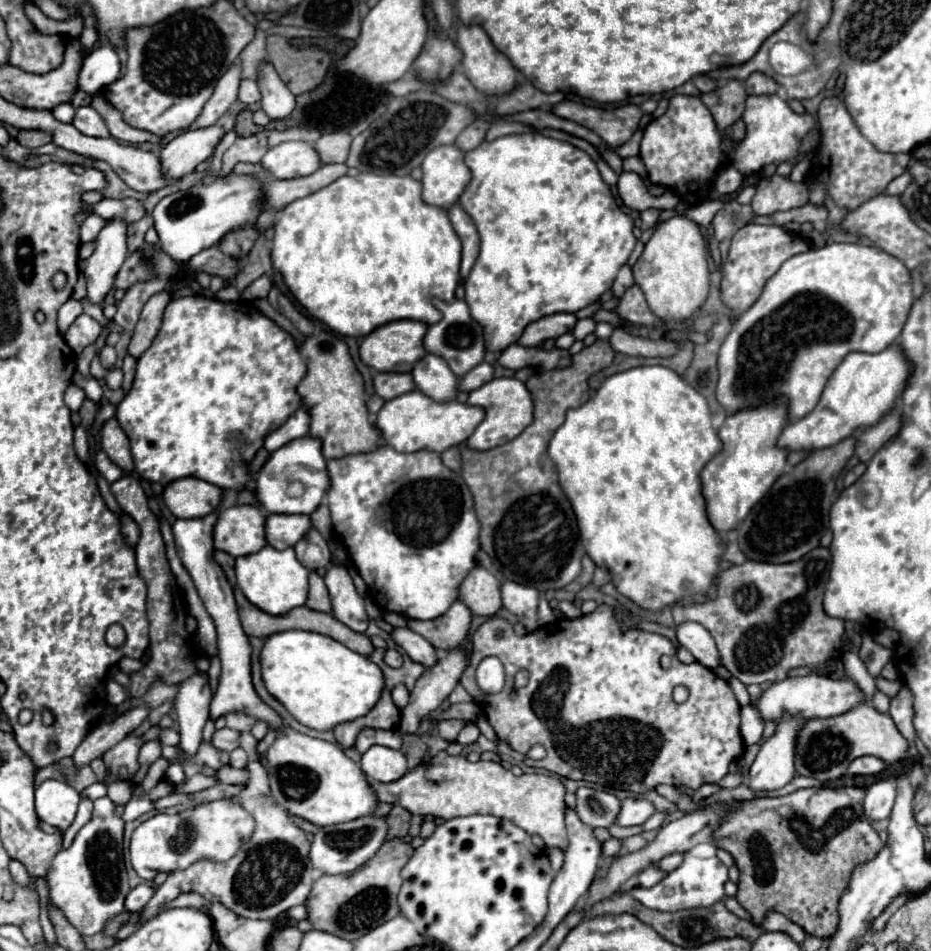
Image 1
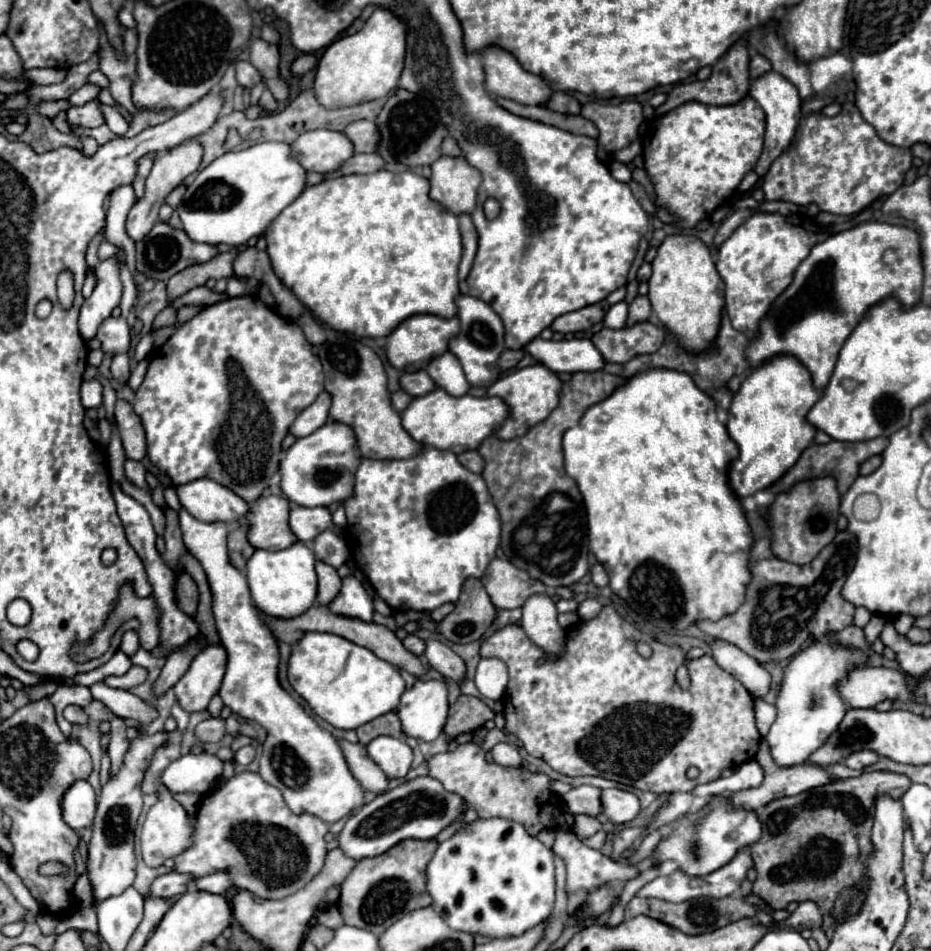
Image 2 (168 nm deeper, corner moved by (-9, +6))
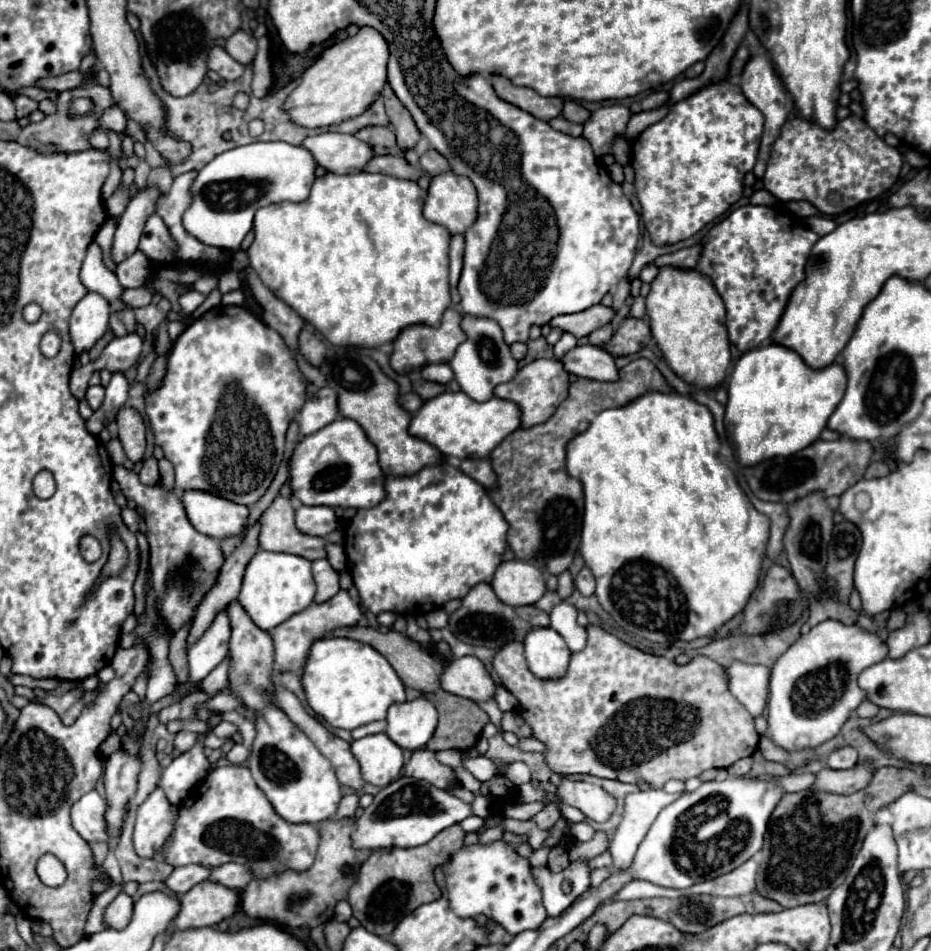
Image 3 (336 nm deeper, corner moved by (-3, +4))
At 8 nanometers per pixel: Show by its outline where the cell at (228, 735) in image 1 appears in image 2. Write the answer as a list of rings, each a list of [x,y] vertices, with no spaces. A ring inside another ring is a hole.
[[[210,717],[202,723],[196,725],[194,729],[194,735],[198,741],[202,743],[210,743],[210,741],[220,741],[224,735],[226,735],[226,729],[224,729],[224,719],[220,717]]]

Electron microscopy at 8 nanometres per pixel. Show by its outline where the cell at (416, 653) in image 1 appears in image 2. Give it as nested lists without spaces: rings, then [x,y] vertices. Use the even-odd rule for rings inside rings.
[[[426,641],[426,651],[424,651],[426,661],[430,667],[434,667],[444,679],[462,683],[466,679],[466,663],[462,657],[458,657],[448,645],[440,641]]]

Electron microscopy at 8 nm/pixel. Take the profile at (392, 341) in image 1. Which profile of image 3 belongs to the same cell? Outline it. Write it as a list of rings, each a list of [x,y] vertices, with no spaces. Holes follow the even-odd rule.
[[[446,309],[442,317],[440,327],[430,325],[410,325],[400,331],[400,335],[394,339],[394,351],[390,355],[390,365],[396,373],[406,373],[412,367],[420,369],[426,363],[448,363],[456,351],[456,347],[464,341],[464,331],[460,331],[460,311],[458,309]]]

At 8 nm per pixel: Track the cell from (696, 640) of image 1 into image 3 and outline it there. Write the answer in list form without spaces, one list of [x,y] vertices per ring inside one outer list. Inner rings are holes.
[[[734,661],[728,667],[728,687],[732,695],[754,715],[762,715],[768,699],[770,669],[764,665],[748,665]]]

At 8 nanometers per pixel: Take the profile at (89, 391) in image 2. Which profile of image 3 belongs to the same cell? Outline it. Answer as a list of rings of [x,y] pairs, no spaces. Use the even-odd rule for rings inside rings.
[[[102,385],[88,387],[88,391],[86,391],[86,401],[88,401],[88,405],[90,405],[92,411],[100,409],[100,405],[102,405],[102,401],[104,401],[104,387],[102,387]]]

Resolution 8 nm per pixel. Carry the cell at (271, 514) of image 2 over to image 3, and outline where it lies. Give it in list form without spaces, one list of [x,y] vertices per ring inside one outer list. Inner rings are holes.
[[[276,497],[272,505],[262,513],[260,517],[260,549],[264,551],[282,551],[300,555],[308,561],[316,561],[326,557],[324,555],[324,543],[342,543],[344,535],[342,531],[334,531],[328,537],[310,537],[296,529],[294,525],[294,509],[290,505],[290,499]]]

